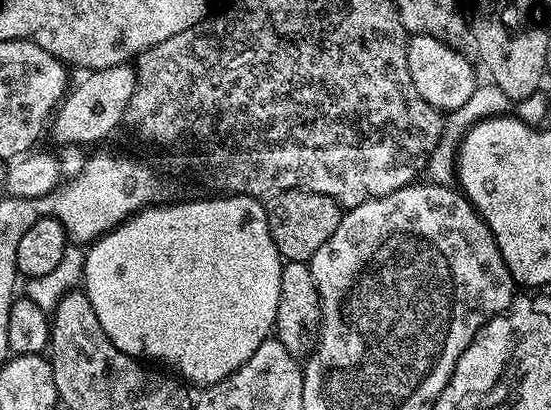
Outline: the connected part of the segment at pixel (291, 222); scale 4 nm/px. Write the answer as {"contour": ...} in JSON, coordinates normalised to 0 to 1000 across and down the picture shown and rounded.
{"contour":[[[517,463],[497,476],[485,515],[488,556],[506,607],[506,627],[523,639],[563,641],[564,627],[612,566],[612,546],[623,534],[624,505],[604,478],[590,478],[566,463]]]}

